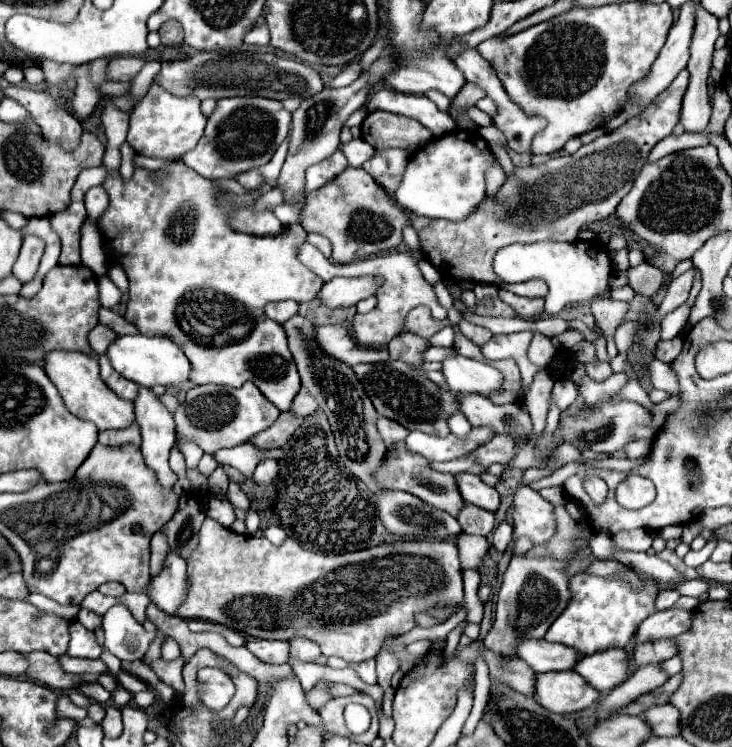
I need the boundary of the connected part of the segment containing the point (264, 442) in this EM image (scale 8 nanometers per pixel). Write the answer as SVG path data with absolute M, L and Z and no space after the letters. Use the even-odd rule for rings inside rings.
M281 412L279 420L275 420L275 424L271 424L271 428L259 432L255 438L251 438L247 442L255 444L255 448L263 448L263 450L281 448L293 436L293 432L301 426L301 422L303 420L293 416L291 412Z

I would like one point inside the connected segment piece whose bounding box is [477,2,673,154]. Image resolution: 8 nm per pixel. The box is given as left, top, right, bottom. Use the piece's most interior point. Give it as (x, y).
(574, 70)

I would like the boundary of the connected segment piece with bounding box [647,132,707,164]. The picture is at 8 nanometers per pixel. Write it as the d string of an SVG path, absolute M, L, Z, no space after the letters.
M687 132L681 134L681 136L671 134L671 136L663 138L659 144L655 144L655 148L651 150L651 154L647 156L647 162L651 164L651 162L661 160L661 158L667 156L667 154L681 152L681 150L695 148L695 146L705 146L705 144L707 144L707 140L705 140L703 136L699 136L699 134L687 134Z

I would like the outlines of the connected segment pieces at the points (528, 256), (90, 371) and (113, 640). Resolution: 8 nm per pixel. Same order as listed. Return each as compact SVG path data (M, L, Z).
M575 240L575 242L539 242L539 244L511 244L507 248L501 248L495 254L493 260L493 270L495 274L505 282L505 284L519 283L529 280L529 278L543 278L549 286L549 292L545 296L545 314L555 316L563 310L563 306L575 302L575 300L593 300L599 294L607 290L607 278L613 272L611 260L603 248L595 248L591 242Z
M49 352L43 370L57 386L65 402L65 408L73 416L93 422L99 430L127 428L135 420L133 404L127 400L121 400L103 384L103 380L99 378L99 364L93 356L87 356L83 352Z
M117 604L105 612L103 630L107 650L115 654L119 660L129 662L141 660L157 634L147 632L123 604Z

